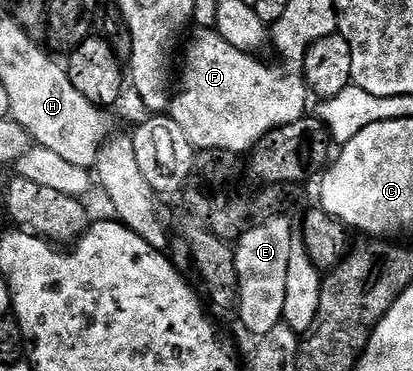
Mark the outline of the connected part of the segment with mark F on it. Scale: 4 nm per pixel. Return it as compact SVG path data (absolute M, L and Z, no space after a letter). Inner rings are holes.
M199 31L188 43L187 54L181 57L183 82L180 85L178 82L177 92L172 96L169 116L181 131L185 131L196 150L224 149L243 155L254 149L278 125L292 125L308 116L309 90L302 76L298 72L282 73L259 59L256 54L233 47L233 43L225 43L223 36L214 31Z

